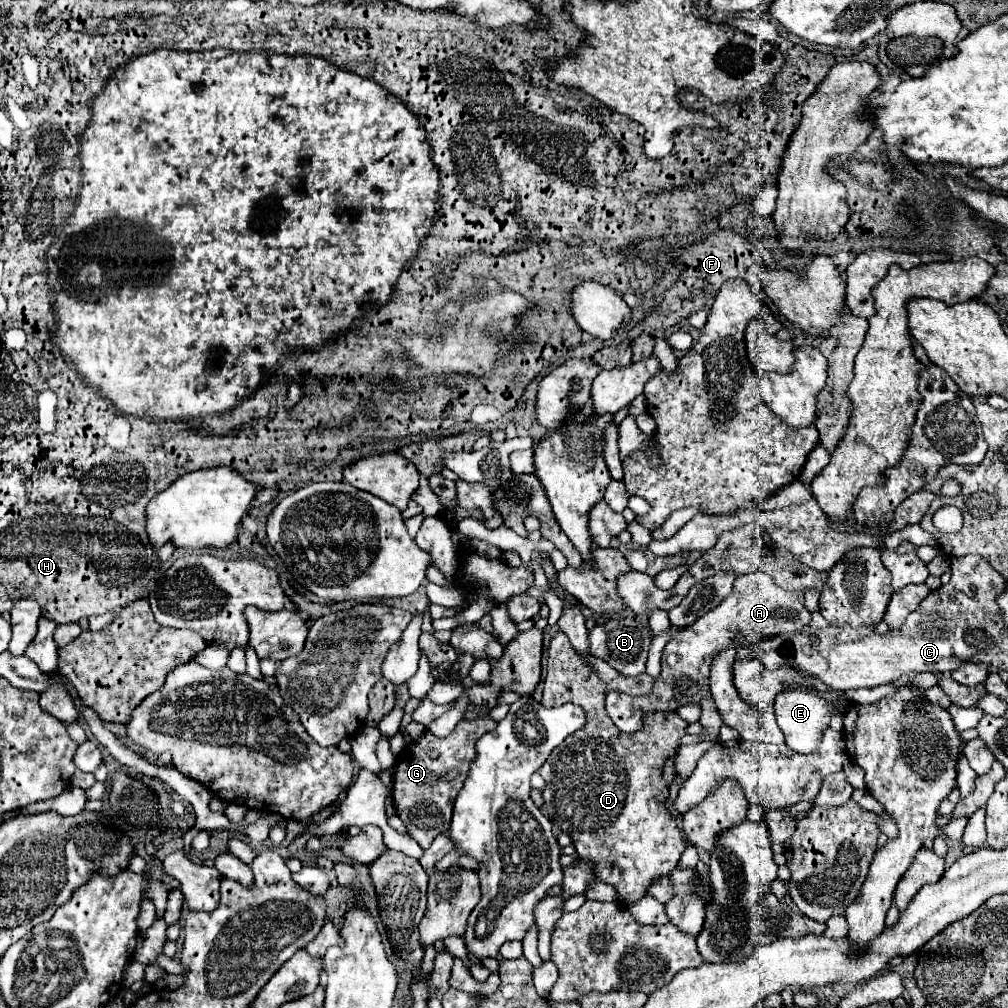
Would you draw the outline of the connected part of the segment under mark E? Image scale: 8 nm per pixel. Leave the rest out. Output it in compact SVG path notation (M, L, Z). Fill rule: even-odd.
M782 691L782 695L778 695L776 703L774 703L774 711L776 711L776 719L778 725L786 737L786 745L802 755L814 753L822 741L822 733L826 731L832 715L836 715L838 711L834 711L834 703L824 699L824 697L816 697L812 693L804 693L804 691Z

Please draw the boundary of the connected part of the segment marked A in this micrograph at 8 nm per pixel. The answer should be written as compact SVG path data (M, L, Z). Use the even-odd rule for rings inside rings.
M766 573L740 575L734 581L732 593L710 613L696 623L684 627L664 647L662 673L654 681L652 693L646 697L630 697L625 693L610 691L605 699L605 709L622 733L634 733L642 729L642 717L654 711L676 711L686 703L700 705L710 697L710 665L714 657L724 649L738 649L740 645L756 643L758 639L772 639L782 633L802 631L810 623L810 613L804 607L802 595L790 595L774 583Z

